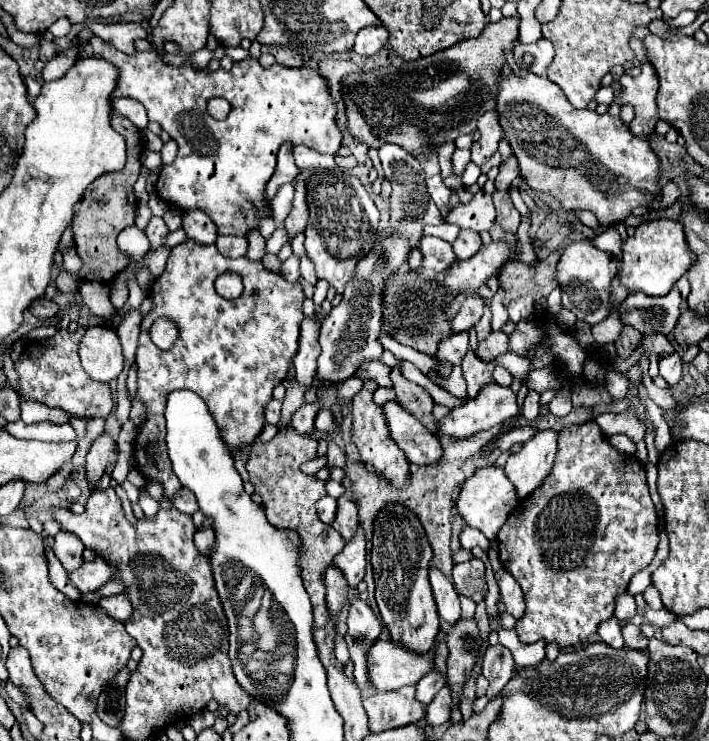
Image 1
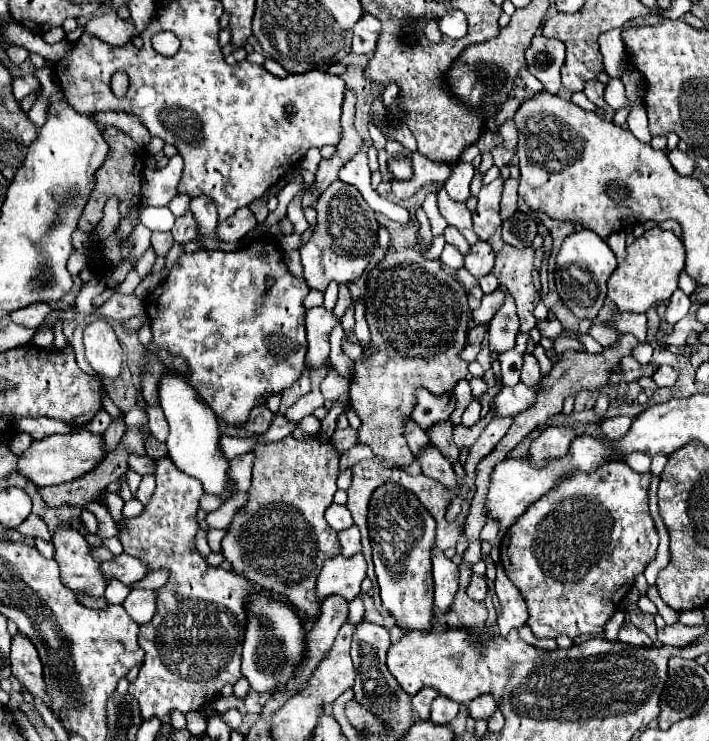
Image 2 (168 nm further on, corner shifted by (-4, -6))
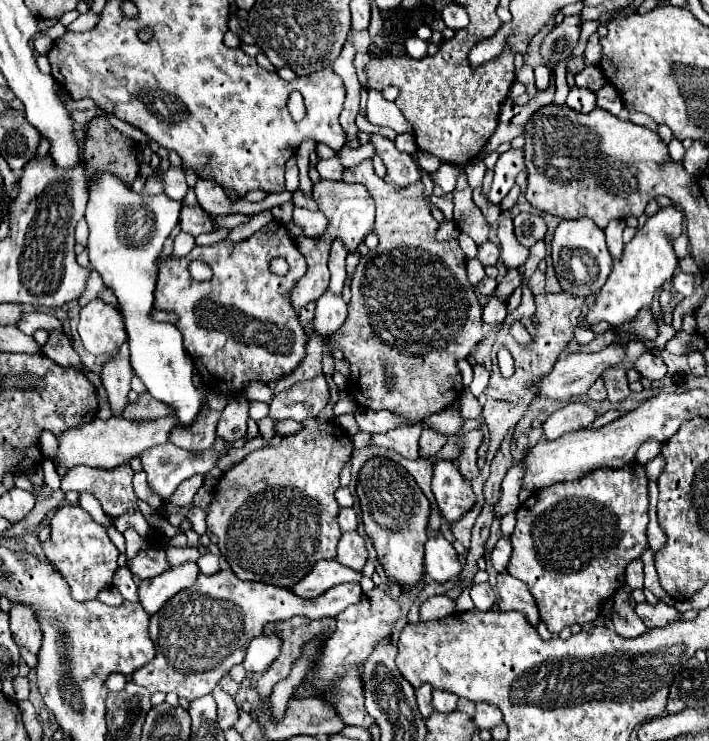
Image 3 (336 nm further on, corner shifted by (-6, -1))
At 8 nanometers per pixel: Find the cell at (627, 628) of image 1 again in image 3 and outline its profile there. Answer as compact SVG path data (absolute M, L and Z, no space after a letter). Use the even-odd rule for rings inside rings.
M624 585L620 591L616 591L616 597L614 597L612 625L620 637L638 637L646 631L646 625L634 613L634 607L630 603L630 591L632 589Z

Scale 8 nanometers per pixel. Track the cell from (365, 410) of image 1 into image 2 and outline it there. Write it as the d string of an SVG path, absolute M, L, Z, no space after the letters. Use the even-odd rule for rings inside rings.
M376 214L378 222L384 224L392 232L390 250L384 260L368 272L366 284L366 320L370 326L372 344L364 348L366 360L356 362L356 372L350 382L350 404L354 412L362 420L358 428L358 444L370 446L374 456L390 462L394 468L408 466L414 460L406 438L402 436L402 422L412 414L414 408L414 390L428 388L432 394L450 394L458 380L466 378L468 362L458 358L458 352L466 344L466 332L470 326L468 318L468 302L464 286L448 272L442 270L440 260L426 260L424 250L414 250L412 244L416 242L416 230L410 224L398 224L388 220L382 214Z

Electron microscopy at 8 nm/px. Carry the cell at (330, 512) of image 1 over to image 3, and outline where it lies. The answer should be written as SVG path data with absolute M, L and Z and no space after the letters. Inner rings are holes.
M350 507L350 509L340 509L340 529L346 533L346 531L356 531L358 527L358 519L356 519L356 511Z

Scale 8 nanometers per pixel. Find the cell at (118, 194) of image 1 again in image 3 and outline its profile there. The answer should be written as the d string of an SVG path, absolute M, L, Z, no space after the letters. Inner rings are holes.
M102 115L94 117L86 125L84 159L88 165L86 171L110 171L124 179L126 185L132 185L140 169L136 159L136 143L114 129Z

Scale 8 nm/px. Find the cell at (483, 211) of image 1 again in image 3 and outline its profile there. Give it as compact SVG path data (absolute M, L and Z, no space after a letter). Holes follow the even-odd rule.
M510 149L510 151L502 153L494 167L494 181L492 181L488 199L498 205L506 197L506 193L514 187L514 179L520 171L524 171L524 151Z

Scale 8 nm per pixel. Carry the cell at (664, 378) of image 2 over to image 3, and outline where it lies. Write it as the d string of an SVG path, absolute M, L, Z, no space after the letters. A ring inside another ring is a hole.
M648 351L642 353L642 355L636 359L634 369L636 369L642 377L646 377L646 379L650 379L650 381L662 379L662 377L666 375L666 365L664 365L664 361L662 361L658 355L652 355L652 353L648 353Z

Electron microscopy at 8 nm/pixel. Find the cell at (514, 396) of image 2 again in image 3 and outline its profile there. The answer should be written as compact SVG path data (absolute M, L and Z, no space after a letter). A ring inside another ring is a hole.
M608 345L606 349L598 351L598 353L570 353L566 357L560 357L556 361L556 365L552 367L552 371L548 375L542 377L542 381L538 383L538 391L542 395L548 395L552 399L558 399L558 401L572 401L576 397L582 397L586 395L586 391L590 389L590 385L608 369L608 367L614 367L618 363L622 363L626 359L626 345Z

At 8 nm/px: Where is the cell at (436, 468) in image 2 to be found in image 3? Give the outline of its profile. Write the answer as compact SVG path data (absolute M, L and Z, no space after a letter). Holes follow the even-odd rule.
M448 459L436 461L434 477L432 477L432 493L440 507L442 517L448 523L456 523L462 519L476 501L472 487L464 481L456 465Z

